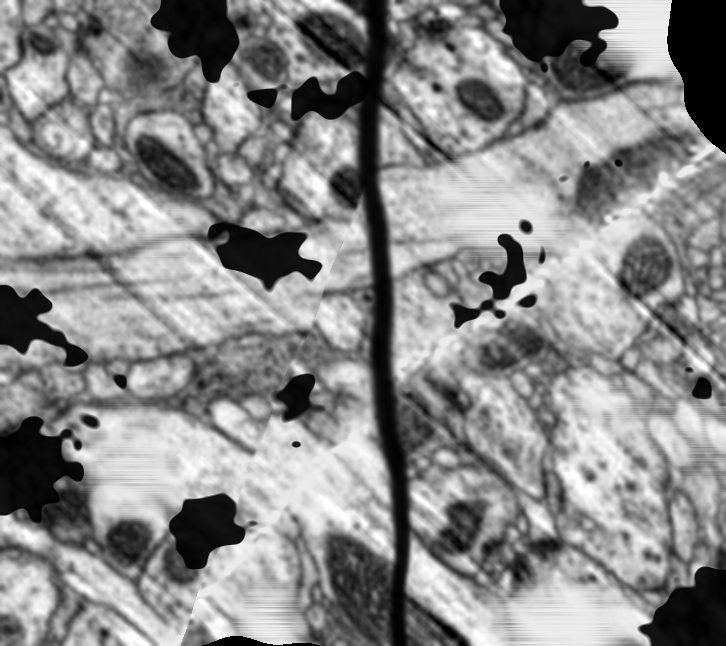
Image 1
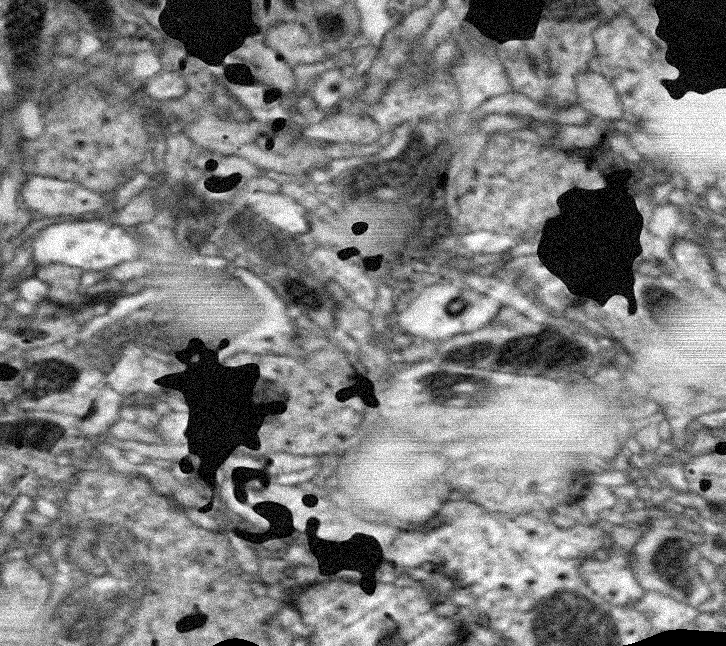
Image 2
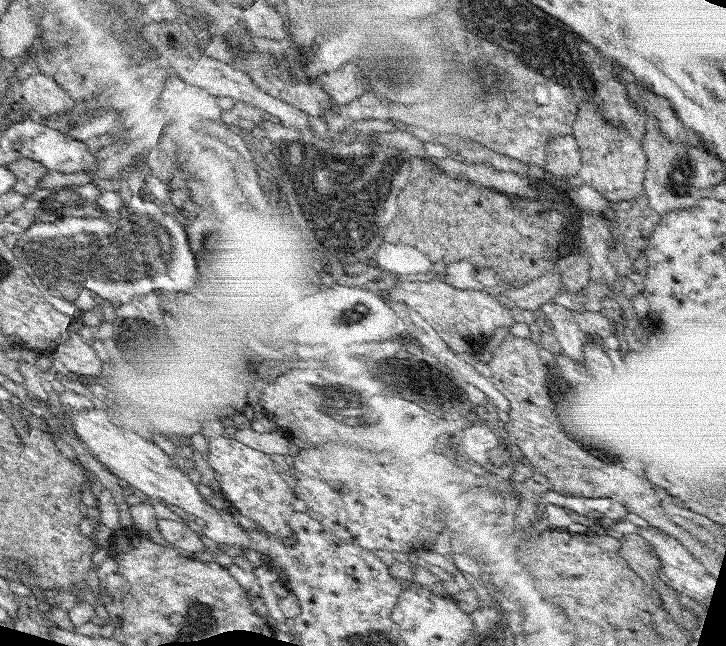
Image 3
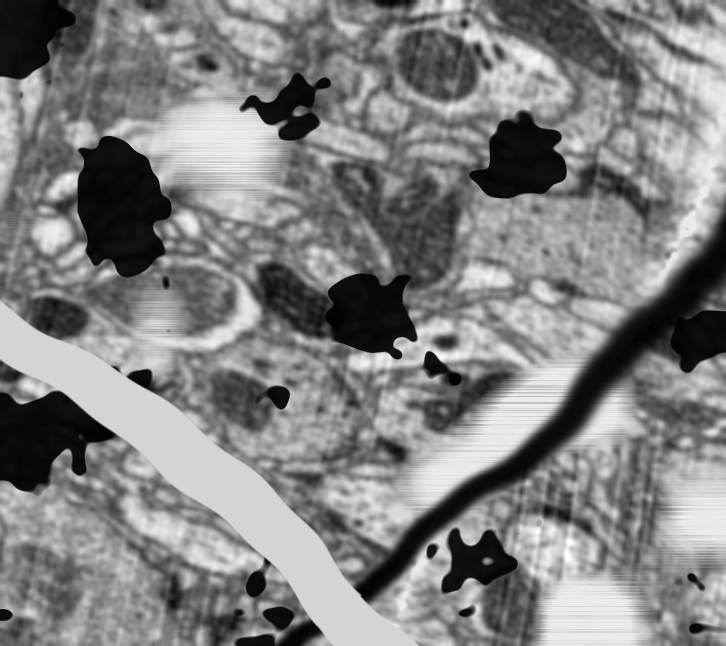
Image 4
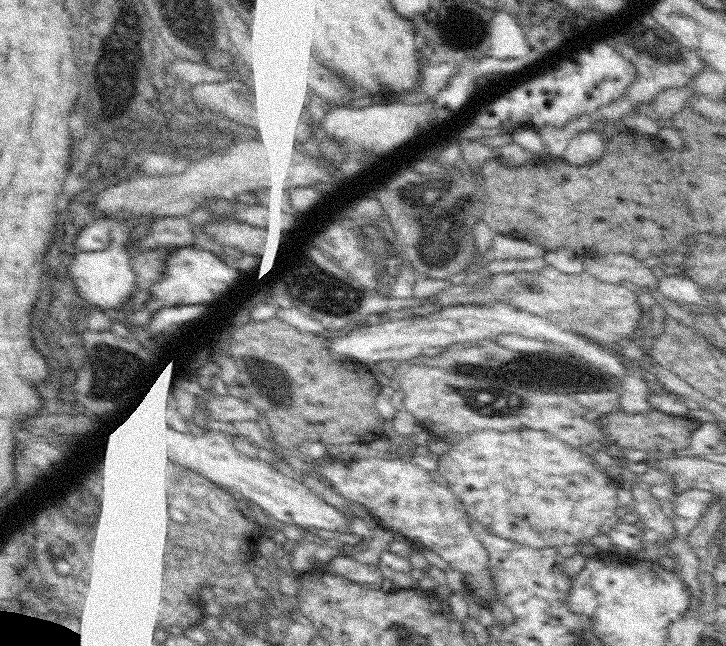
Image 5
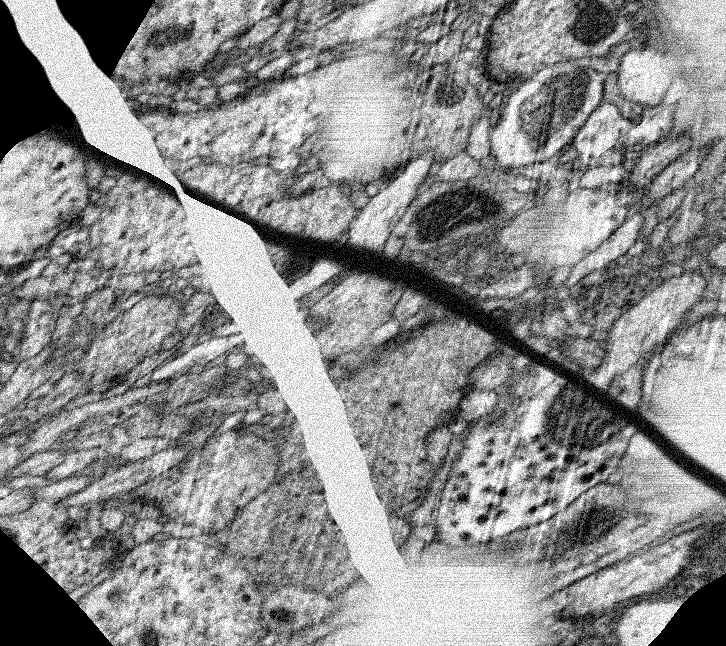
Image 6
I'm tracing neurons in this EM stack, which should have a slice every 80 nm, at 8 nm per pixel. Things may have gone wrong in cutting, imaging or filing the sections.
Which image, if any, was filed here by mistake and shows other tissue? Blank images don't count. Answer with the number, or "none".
1

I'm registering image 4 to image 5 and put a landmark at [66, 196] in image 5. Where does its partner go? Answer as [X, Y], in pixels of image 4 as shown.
[21, 164]

